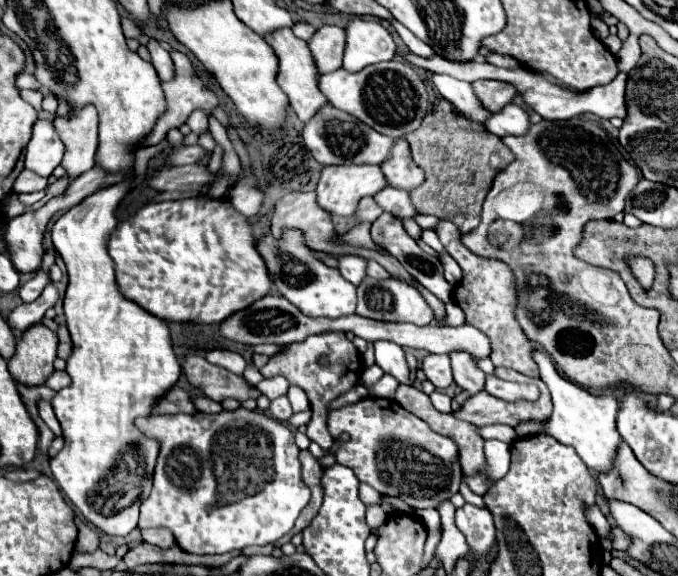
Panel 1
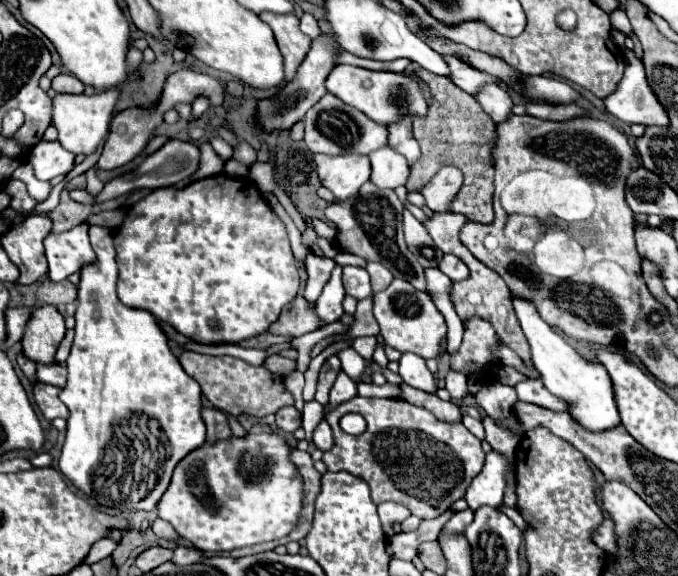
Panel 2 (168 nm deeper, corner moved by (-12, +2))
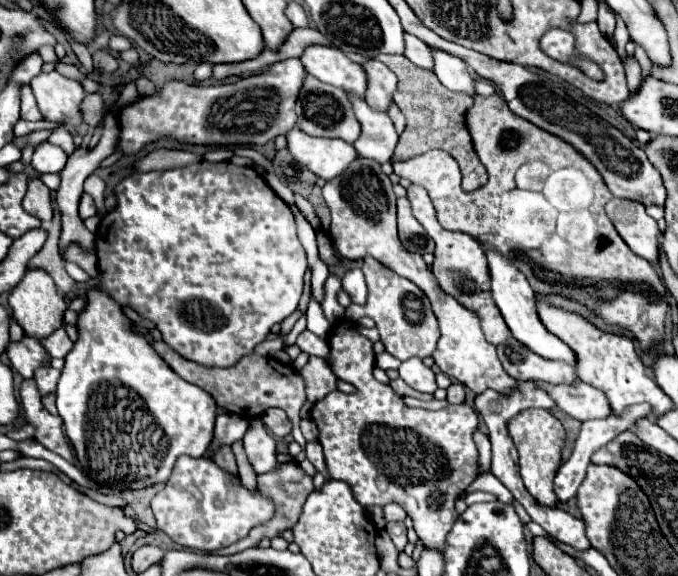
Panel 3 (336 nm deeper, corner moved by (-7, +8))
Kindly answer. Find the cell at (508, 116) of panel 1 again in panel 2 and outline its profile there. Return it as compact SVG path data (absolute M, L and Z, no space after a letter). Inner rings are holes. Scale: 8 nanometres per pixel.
M488 86L482 88L476 94L476 100L480 102L480 106L484 108L486 114L492 116L492 120L496 124L502 124L504 120L508 120L512 116L512 108L514 108L514 100L510 98L510 94L502 88L502 86Z

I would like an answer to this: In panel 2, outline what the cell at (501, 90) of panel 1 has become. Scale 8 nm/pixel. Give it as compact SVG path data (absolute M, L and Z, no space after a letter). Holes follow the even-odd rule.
M446 56L446 60L448 60L450 72L452 72L450 80L452 80L458 88L462 88L464 92L468 92L468 94L472 94L472 96L474 96L476 92L480 92L480 88L486 86L486 84L500 84L500 80L498 80L496 76L490 76L490 74L486 74L486 72L480 72L480 70L476 70L474 66L458 60L456 56Z

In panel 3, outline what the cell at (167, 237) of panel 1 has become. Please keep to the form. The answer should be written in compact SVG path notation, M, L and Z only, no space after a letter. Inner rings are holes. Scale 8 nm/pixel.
M199 160L183 168L171 168L163 172L133 172L131 176L123 178L115 186L115 196L117 196L117 206L101 218L101 224L97 228L97 238L95 238L99 278L107 294L119 306L129 306L137 314L151 320L155 328L161 332L163 342L169 344L183 358L203 364L207 368L231 368L243 356L251 354L253 348L267 338L267 334L275 324L283 322L287 316L291 316L297 310L297 304L303 292L303 278L307 272L307 254L297 238L297 226L295 226L291 208L269 188L265 178L257 174L255 168L235 166L231 162Z

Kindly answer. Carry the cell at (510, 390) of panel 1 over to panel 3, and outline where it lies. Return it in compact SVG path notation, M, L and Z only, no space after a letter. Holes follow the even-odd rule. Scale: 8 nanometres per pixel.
M583 382L579 386L543 386L551 396L555 396L557 406L567 412L575 420L593 420L593 418L607 418L613 410L607 402L607 396Z

